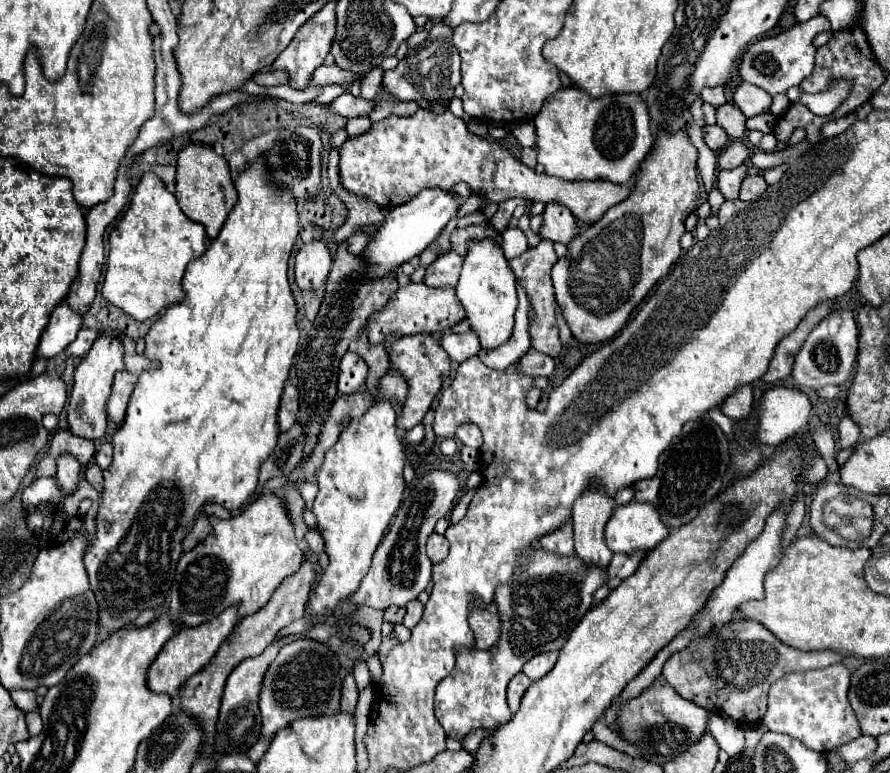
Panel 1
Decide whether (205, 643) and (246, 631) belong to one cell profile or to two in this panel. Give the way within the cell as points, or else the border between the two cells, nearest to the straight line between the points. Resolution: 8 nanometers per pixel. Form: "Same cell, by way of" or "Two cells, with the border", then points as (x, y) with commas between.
Two cells, with the border (178, 699), (188, 679), (208, 665), (212, 657), (218, 652), (219, 646), (232, 635), (234, 627), (239, 624), (241, 618)

